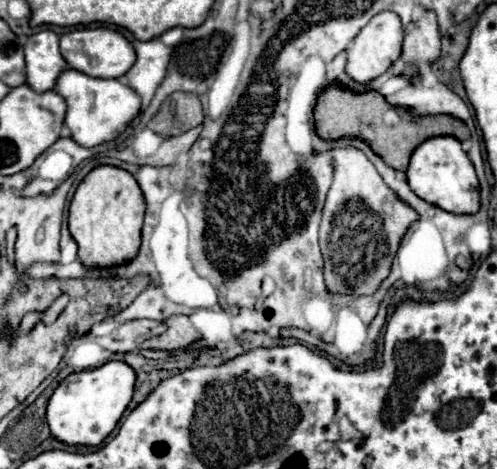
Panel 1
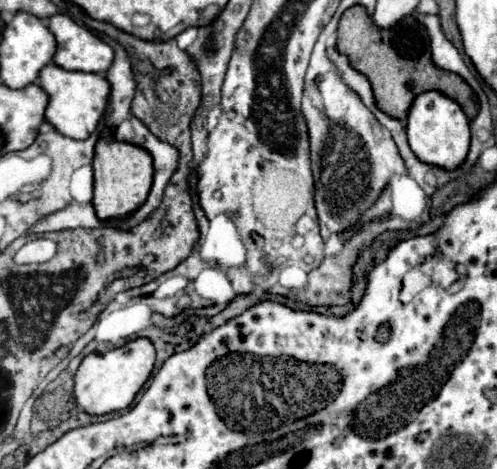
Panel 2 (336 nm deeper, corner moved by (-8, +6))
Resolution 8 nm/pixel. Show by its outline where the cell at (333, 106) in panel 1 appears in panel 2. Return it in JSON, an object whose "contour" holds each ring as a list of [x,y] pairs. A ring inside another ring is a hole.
{"contour":[[[350,7],[340,19],[336,49],[338,53],[348,57],[352,69],[368,77],[378,109],[394,119],[406,121],[414,99],[426,91],[438,91],[454,99],[468,119],[474,119],[478,113],[478,99],[470,85],[454,73],[444,73],[442,69],[432,65],[428,53],[428,35],[414,17],[404,17],[404,21],[400,21],[394,29],[380,31],[376,29],[376,25],[372,25],[364,7]]]}

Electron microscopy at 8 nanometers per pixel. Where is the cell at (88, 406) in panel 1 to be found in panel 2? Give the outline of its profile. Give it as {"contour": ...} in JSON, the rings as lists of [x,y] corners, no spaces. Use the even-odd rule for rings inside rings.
{"contour":[[[134,339],[124,347],[112,349],[106,355],[90,353],[82,359],[74,375],[74,399],[76,405],[88,415],[106,415],[130,407],[136,393],[142,389],[154,367],[154,345],[148,339]]]}

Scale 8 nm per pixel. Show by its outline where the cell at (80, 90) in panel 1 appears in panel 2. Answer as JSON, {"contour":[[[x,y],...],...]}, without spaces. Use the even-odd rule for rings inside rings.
{"contour":[[[50,63],[40,71],[38,85],[50,97],[48,107],[46,107],[46,121],[50,121],[58,133],[72,137],[72,139],[88,139],[96,131],[96,127],[108,107],[110,85],[104,75],[66,71],[66,69]]]}

